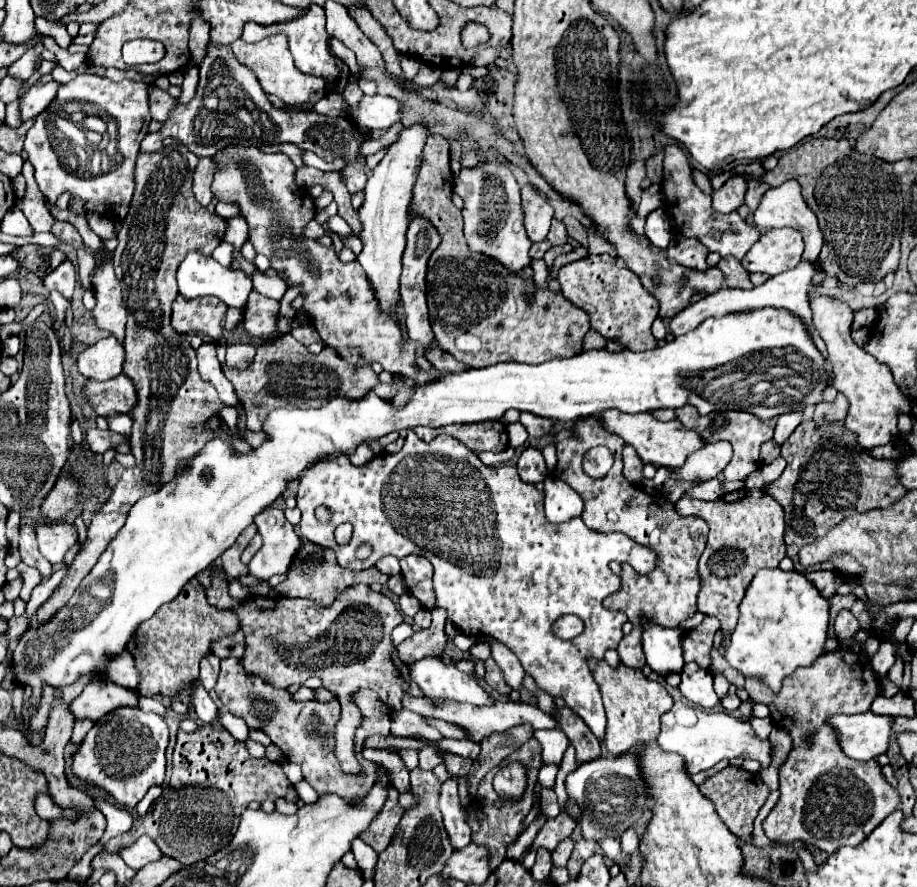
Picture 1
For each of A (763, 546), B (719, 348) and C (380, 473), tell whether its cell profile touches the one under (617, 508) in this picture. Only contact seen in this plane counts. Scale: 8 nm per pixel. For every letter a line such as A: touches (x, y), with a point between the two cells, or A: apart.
A: touches (702, 549)
B: touches (586, 417)
C: touches (628, 538)

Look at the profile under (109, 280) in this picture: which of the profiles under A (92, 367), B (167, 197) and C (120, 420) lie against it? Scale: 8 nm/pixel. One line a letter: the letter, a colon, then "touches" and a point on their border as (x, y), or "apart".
A: touches (116, 340)
B: touches (122, 296)
C: apart

